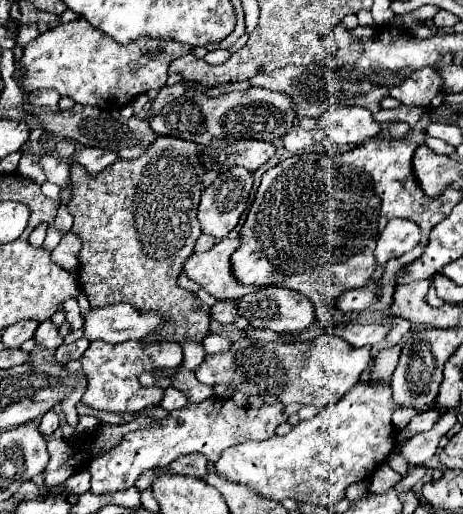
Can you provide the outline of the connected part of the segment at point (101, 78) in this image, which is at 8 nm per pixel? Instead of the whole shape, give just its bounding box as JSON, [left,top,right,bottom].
[21,17,189,109]

